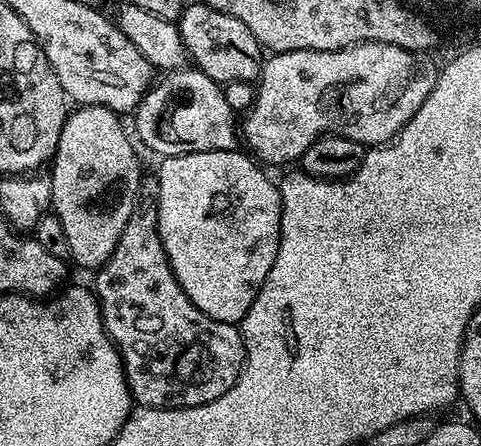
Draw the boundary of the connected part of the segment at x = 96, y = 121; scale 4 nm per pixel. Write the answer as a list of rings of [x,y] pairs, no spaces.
[[[101,105],[73,108],[62,127],[56,154],[50,162],[52,209],[66,231],[68,257],[74,264],[89,271],[101,269],[106,259],[114,255],[114,247],[118,247],[118,239],[122,239],[122,231],[126,231],[130,215],[138,208],[136,196],[140,193],[140,161],[136,158],[136,149],[120,121],[123,120],[113,109]]]

